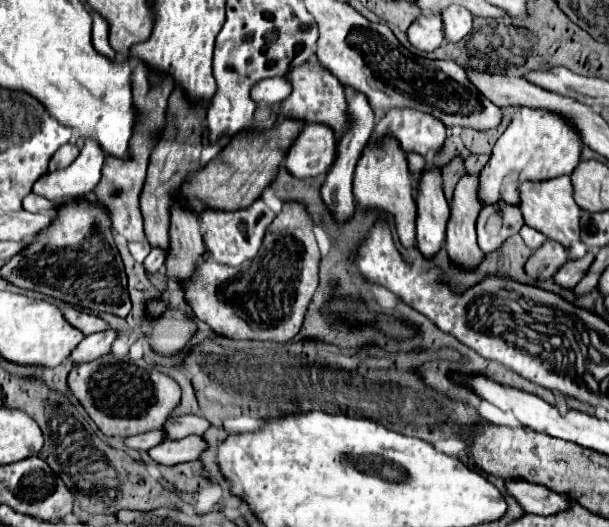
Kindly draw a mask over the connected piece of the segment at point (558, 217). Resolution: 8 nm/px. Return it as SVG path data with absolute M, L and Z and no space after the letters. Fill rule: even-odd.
M558 176L550 180L526 180L520 184L518 192L520 210L528 226L540 230L546 238L556 240L564 246L572 246L576 240L580 240L580 206L576 206L572 198L572 186L568 176Z

